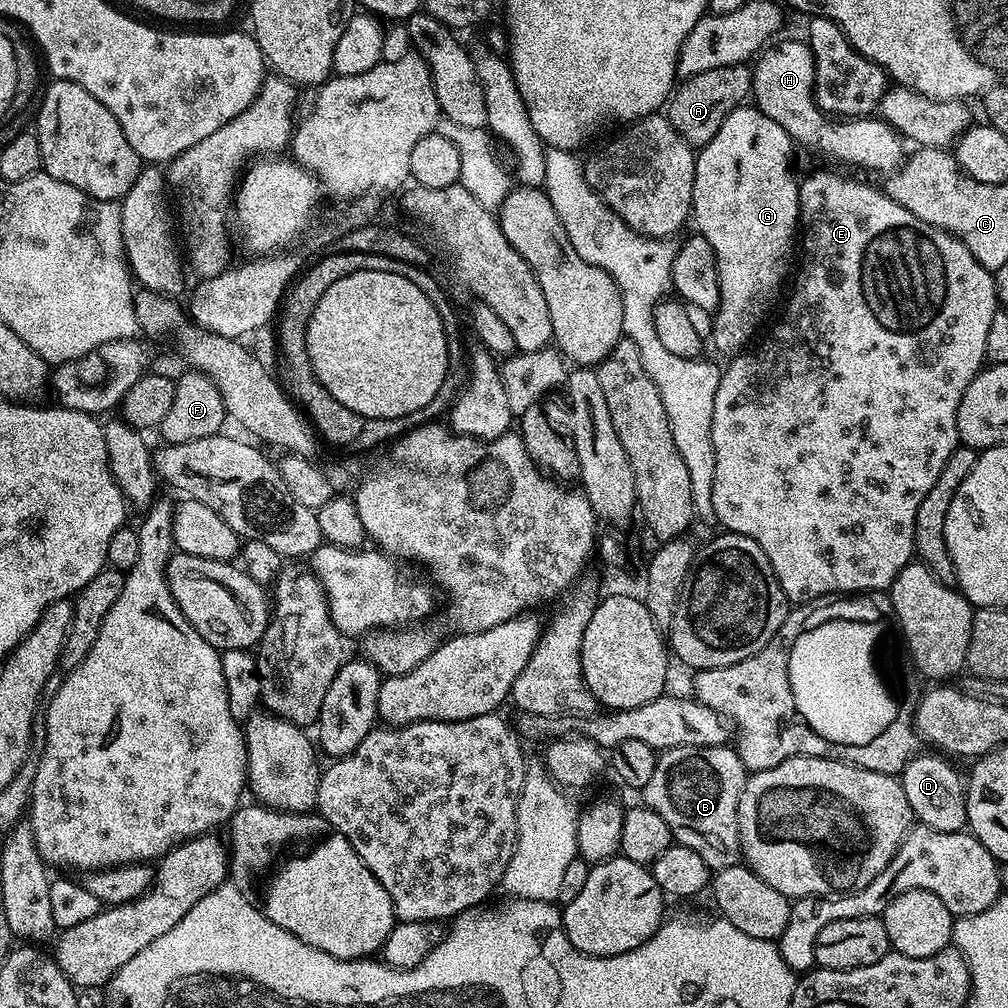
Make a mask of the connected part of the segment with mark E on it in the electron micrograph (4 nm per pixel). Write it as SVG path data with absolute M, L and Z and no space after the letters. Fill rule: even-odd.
M816 172L813 176L800 180L800 222L802 240L804 236L804 257L800 260L800 269L796 272L796 281L792 284L792 293L788 296L788 305L780 316L780 321L768 332L768 337L757 348L749 347L739 354L733 355L728 365L723 365L718 390L714 394L714 422L712 423L712 441L714 442L714 514L716 524L723 531L737 532L746 538L754 538L758 546L762 546L762 554L770 562L774 574L778 578L778 586L782 586L784 596L793 605L799 606L810 600L831 597L833 594L867 594L869 592L884 592L891 589L894 578L904 567L914 560L914 518L918 518L918 506L922 506L922 498L926 498L930 486L942 474L942 466L946 466L946 458L960 444L960 435L956 419L958 418L958 402L962 402L962 394L966 394L966 386L985 367L986 334L990 331L990 321L998 311L996 298L996 277L989 269L976 261L974 254L962 243L957 236L951 236L941 228L930 226L930 222L922 222L922 218L914 218L906 206L898 206L894 198L888 196L883 187L875 188L872 184L863 184L860 180L851 180L848 176L839 176L836 172Z

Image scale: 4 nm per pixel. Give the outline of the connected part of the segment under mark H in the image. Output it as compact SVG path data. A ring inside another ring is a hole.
M803 39L779 40L755 57L750 93L755 107L774 118L797 145L802 144L820 156L829 156L840 164L853 164L856 168L869 168L872 172L895 172L906 159L906 144L899 131L879 118L857 119L856 128L835 128L832 125L835 123L816 105L814 54L810 46Z

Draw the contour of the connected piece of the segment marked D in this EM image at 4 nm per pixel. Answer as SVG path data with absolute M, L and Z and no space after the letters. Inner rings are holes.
M917 754L899 773L902 790L906 790L906 802L910 802L913 817L923 827L943 832L963 832L968 828L968 797L966 784L956 773L951 759L940 754L924 756ZM944 759L944 760L943 760ZM952 763L952 764L951 764Z

